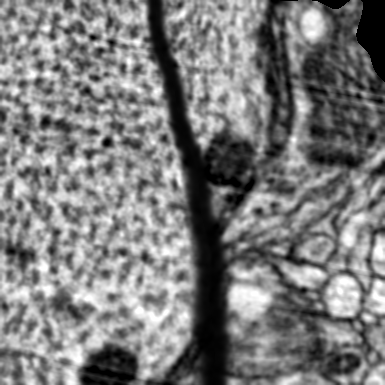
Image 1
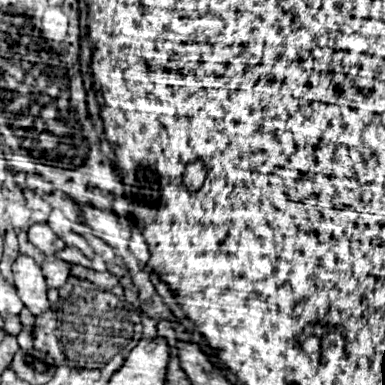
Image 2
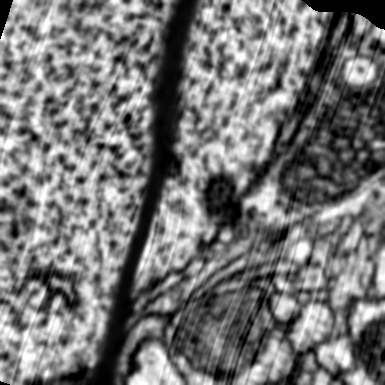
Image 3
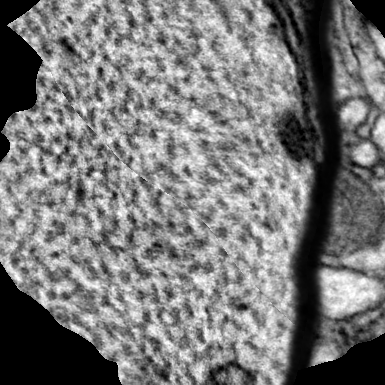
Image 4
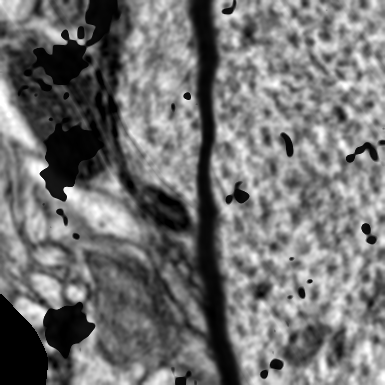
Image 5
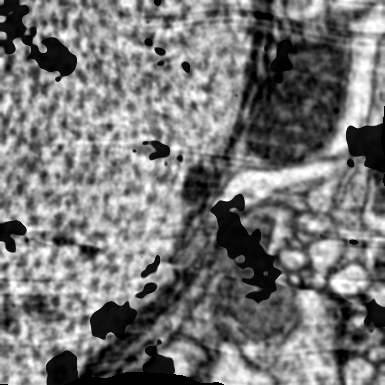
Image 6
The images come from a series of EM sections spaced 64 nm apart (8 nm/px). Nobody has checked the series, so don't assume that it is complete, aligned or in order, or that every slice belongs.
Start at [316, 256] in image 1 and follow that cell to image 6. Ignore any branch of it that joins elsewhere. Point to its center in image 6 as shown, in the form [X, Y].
[312, 222]

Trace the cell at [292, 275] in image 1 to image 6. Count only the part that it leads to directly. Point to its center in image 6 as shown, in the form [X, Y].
[294, 260]

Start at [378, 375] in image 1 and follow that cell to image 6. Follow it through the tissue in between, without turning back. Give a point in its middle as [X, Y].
[359, 374]

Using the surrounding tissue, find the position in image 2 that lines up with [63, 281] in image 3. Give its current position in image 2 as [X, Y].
[313, 330]

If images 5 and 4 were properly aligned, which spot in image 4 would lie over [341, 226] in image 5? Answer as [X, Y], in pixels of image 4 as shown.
[145, 288]

